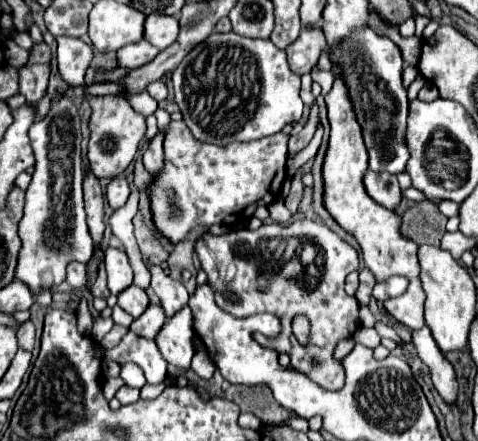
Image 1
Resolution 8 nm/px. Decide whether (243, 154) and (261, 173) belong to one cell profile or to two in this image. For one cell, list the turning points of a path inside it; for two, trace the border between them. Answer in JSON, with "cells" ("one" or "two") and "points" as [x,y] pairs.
{"cells":"one","points":[[252,165]]}

